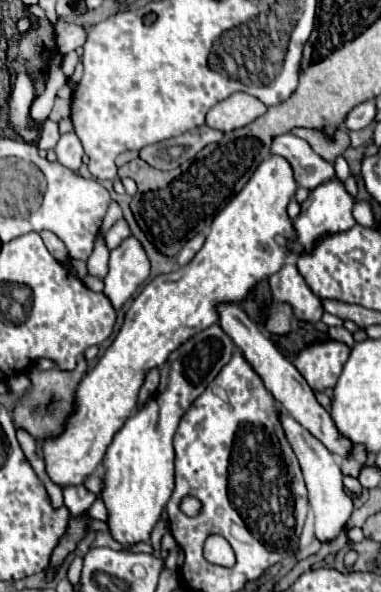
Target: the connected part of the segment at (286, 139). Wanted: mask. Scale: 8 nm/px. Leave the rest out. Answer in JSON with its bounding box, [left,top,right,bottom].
[271,134,335,190]

